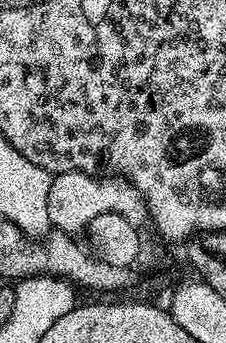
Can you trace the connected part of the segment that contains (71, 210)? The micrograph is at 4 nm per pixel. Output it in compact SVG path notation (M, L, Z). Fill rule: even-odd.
M71 170L65 174L57 174L50 184L50 197L46 199L46 207L49 212L49 224L59 233L80 236L80 233L87 231L98 216L103 214L120 214L133 224L140 224L148 218L148 208L144 204L144 197L136 190L131 182L119 176L104 176L100 178L96 174L83 174L81 170Z

